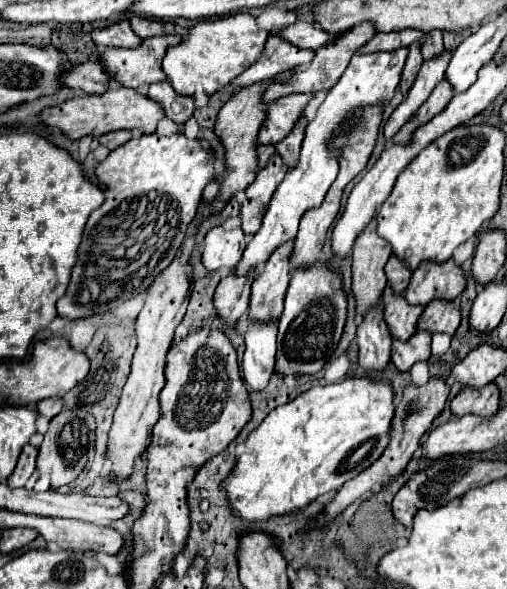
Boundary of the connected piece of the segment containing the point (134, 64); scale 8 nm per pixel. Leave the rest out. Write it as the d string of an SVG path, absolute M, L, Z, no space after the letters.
M157 35L157 37L149 37L143 39L137 47L133 49L121 49L121 47L105 47L99 51L99 63L103 65L103 69L115 79L119 81L123 87L131 87L137 91L143 91L143 87L149 87L151 83L157 81L165 81L165 73L161 69L161 61L165 57L165 51L169 45L179 43L181 35Z

